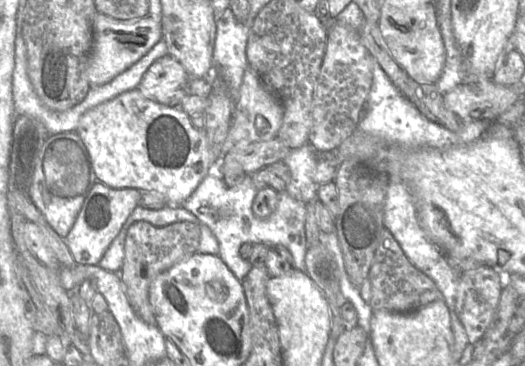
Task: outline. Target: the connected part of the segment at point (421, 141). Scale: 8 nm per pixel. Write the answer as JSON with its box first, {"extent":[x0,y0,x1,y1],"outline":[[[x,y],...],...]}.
{"extent":[356,57,492,149],"outline":[[[372,57],[372,83],[366,101],[366,112],[356,126],[358,130],[404,148],[447,149],[476,142],[492,123],[492,120],[466,122],[460,130],[452,132],[429,120],[394,86],[379,63]]]}

